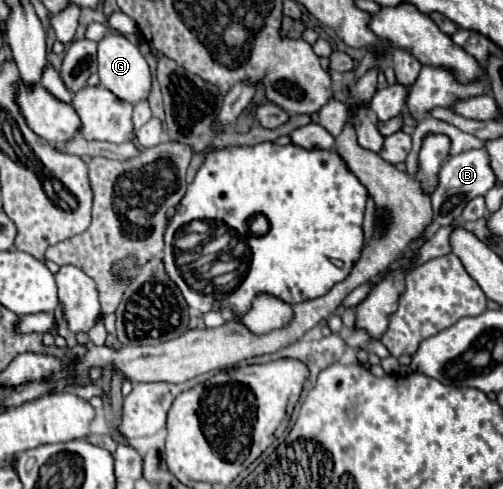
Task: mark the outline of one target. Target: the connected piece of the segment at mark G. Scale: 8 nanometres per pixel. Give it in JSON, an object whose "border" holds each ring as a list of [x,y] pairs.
{"border":[[[109,32],[101,42],[99,42],[99,52],[97,52],[97,62],[99,62],[99,80],[101,86],[111,90],[119,100],[129,102],[137,106],[139,102],[149,98],[151,92],[151,72],[149,66],[141,54],[141,50],[131,44],[125,36]]]}

